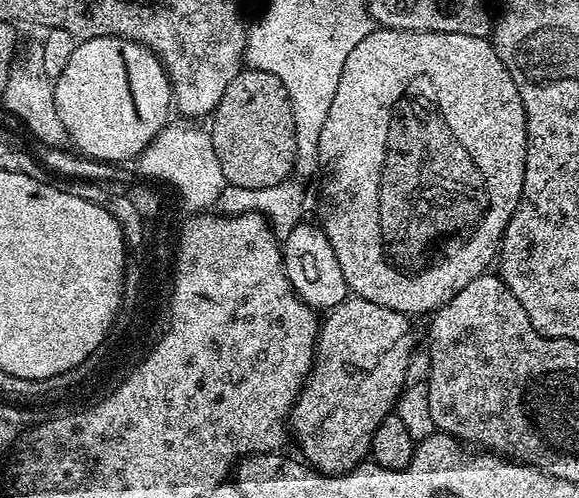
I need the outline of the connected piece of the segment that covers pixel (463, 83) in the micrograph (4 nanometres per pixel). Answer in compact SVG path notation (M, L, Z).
M378 27L355 46L343 64L335 96L320 131L318 162L321 177L325 175L321 180L319 224L331 242L331 250L335 250L335 258L339 258L346 289L354 297L387 306L387 310L403 312L410 318L416 317L416 312L432 314L455 298L467 282L486 275L488 268L485 267L492 260L494 263L498 255L505 227L521 201L525 173L525 111L515 82L511 82L511 74L507 74L486 37Z

